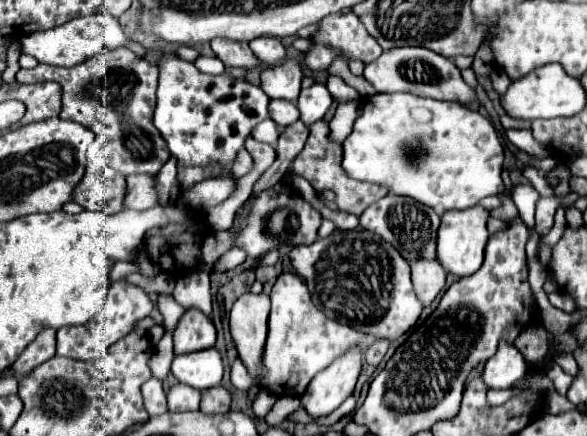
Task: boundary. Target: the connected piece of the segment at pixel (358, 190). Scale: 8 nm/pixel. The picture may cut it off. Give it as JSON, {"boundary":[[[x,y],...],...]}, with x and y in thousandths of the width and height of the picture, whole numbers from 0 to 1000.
{"boundary":[[[552,275],[538,280],[528,289],[528,312],[525,326],[518,335],[518,344],[504,358],[504,367],[497,372],[497,390],[514,399],[538,440],[549,436],[566,436],[572,445],[572,468],[583,486],[596,486],[603,495],[613,495],[620,477],[627,477],[630,468],[637,468],[641,459],[647,459],[651,450],[658,450],[661,440],[654,436],[654,427],[641,427],[630,417],[606,417],[600,408],[593,408],[593,399],[586,399],[583,381],[579,381],[579,353],[583,353],[583,335],[559,326],[559,284]]]}

